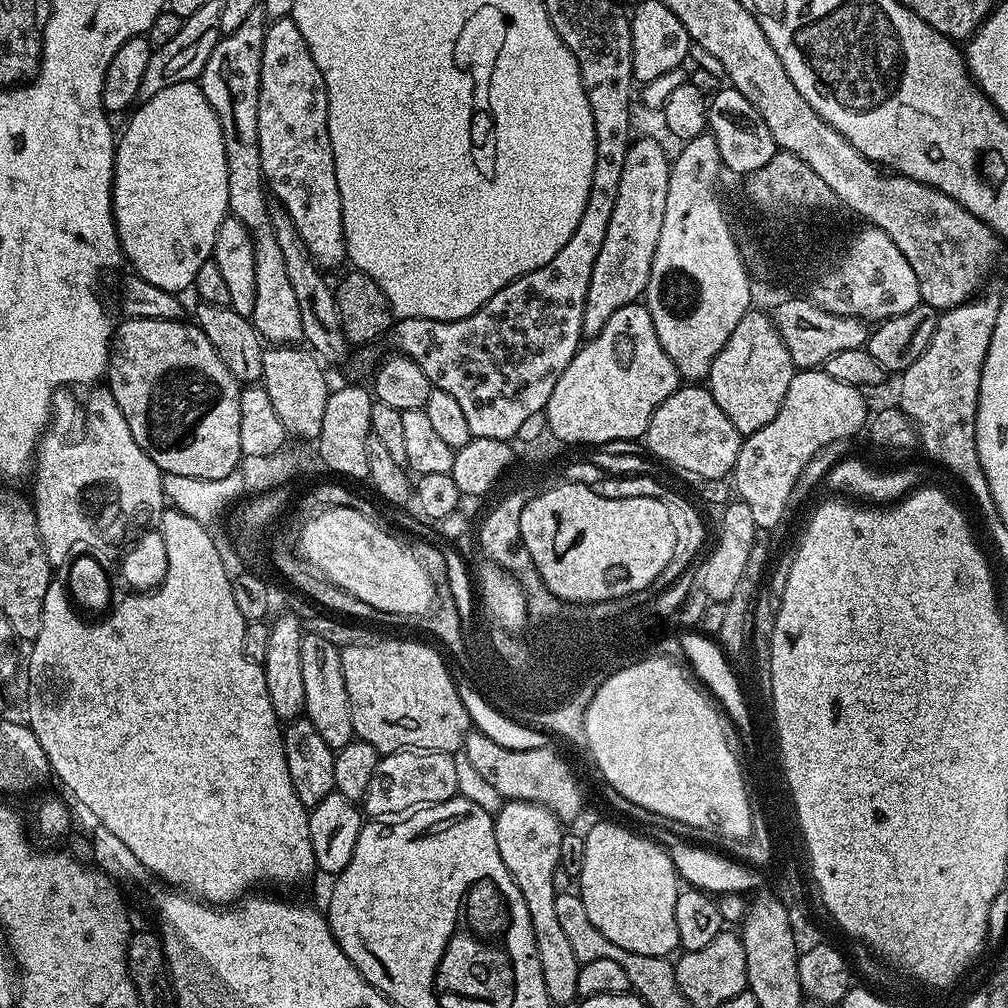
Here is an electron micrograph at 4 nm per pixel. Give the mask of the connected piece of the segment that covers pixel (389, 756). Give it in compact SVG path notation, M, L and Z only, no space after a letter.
M423 750L389 752L381 755L379 762L374 766L374 774L370 774L362 808L372 818L396 818L430 804L452 800L456 795L458 777L453 753Z

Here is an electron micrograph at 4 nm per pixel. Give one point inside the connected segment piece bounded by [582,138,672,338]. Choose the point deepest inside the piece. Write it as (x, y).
(621, 272)

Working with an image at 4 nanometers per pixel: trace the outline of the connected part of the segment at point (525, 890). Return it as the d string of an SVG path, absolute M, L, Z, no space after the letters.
M504 800L494 813L494 842L498 842L498 854L502 854L502 862L506 862L506 870L510 870L518 890L522 890L526 910L530 910L530 926L534 930L534 942L538 950L538 962L542 966L542 978L546 982L546 994L556 1006L568 1004L571 1000L577 999L578 970L581 966L580 960L574 958L574 949L566 939L565 932L562 931L562 925L558 922L558 913L554 907L558 895L554 882L554 870L560 866L558 849L562 847L564 834L562 821L557 818L556 813L541 804L525 800Z

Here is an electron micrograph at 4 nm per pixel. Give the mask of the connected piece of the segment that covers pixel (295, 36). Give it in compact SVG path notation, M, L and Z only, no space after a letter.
M291 18L271 21L264 34L258 150L267 191L290 214L313 263L324 270L345 263L342 202L330 146L326 82L306 46L306 38L302 38L302 30Z

